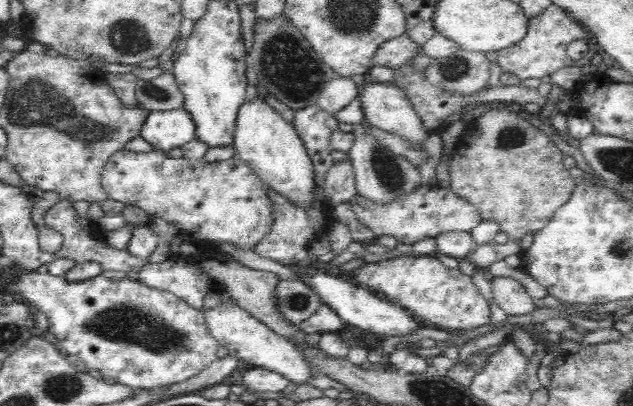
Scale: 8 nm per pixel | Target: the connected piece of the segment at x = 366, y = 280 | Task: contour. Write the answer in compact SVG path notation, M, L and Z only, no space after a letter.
M404 254L394 259L367 263L353 270L353 276L360 286L366 287L377 296L381 292L385 300L399 305L427 327L462 332L489 324L490 304L471 277L461 273L458 268L449 269L439 261L438 255L417 257Z

